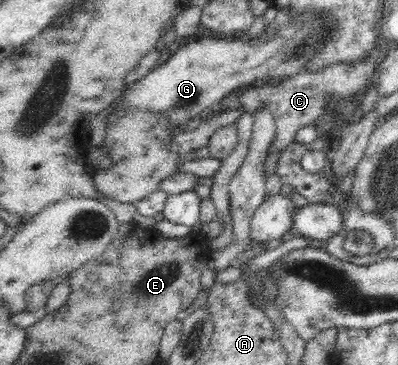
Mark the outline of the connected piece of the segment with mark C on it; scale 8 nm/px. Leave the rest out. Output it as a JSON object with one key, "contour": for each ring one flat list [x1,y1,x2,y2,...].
{"contour":[[378,45,371,51,371,54,361,62,354,64,332,64,317,72,300,71,291,78,283,80,277,86,255,84,236,91,229,96,222,104,223,108,228,106,242,106,245,112,254,115,259,108,268,108,274,116,276,125,276,138,272,141,269,155,276,155,284,150,290,143,293,143,300,127,314,126,314,123,326,109,336,106,336,101,346,99,354,93,364,92,370,83,370,77,376,73,376,65,382,59,378,57]]}

